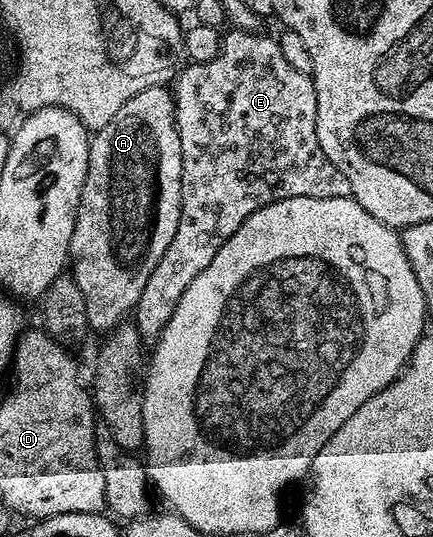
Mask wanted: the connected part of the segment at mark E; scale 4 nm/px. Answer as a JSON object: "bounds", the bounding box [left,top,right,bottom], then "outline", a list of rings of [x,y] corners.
{"bounds":[132,30,350,340],"outline":[[[227,30],[222,35],[220,53],[216,53],[216,57],[212,57],[212,61],[187,62],[172,80],[174,120],[178,126],[180,153],[182,154],[182,216],[180,217],[180,225],[176,225],[176,237],[172,237],[172,243],[168,245],[168,249],[164,249],[164,257],[160,257],[156,269],[152,269],[152,277],[148,277],[148,285],[144,285],[144,293],[140,293],[140,301],[132,312],[132,322],[142,335],[143,340],[157,340],[164,325],[168,325],[168,317],[172,317],[180,297],[184,295],[184,289],[188,289],[188,285],[192,285],[192,281],[196,281],[200,272],[208,269],[208,264],[211,263],[212,257],[216,257],[220,245],[224,245],[224,241],[228,241],[228,237],[232,237],[236,233],[236,229],[240,229],[240,225],[244,225],[244,221],[248,217],[252,217],[252,213],[256,213],[261,207],[267,207],[276,201],[284,201],[292,197],[344,199],[350,195],[348,177],[344,177],[344,173],[340,173],[340,169],[336,169],[336,165],[332,165],[332,161],[328,161],[328,157],[324,157],[324,149],[320,149],[320,141],[316,137],[316,89],[313,78],[310,75],[300,73],[293,65],[288,65],[284,53],[280,53],[277,38],[271,37],[269,39],[268,36],[262,34],[258,31]]]}

